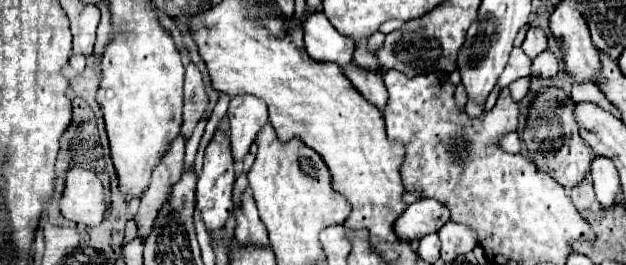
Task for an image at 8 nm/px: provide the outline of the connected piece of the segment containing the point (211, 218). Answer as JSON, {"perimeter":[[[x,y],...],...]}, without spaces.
{"perimeter":[[[216,131],[212,141],[206,147],[202,173],[200,173],[200,179],[198,179],[198,185],[196,185],[196,205],[198,205],[198,211],[202,215],[202,221],[204,221],[206,229],[212,235],[218,233],[224,227],[226,219],[232,213],[232,207],[234,207],[232,205],[234,179],[236,179],[236,169],[234,169],[234,159],[232,159],[232,153],[230,153],[228,137],[222,131]]]}

